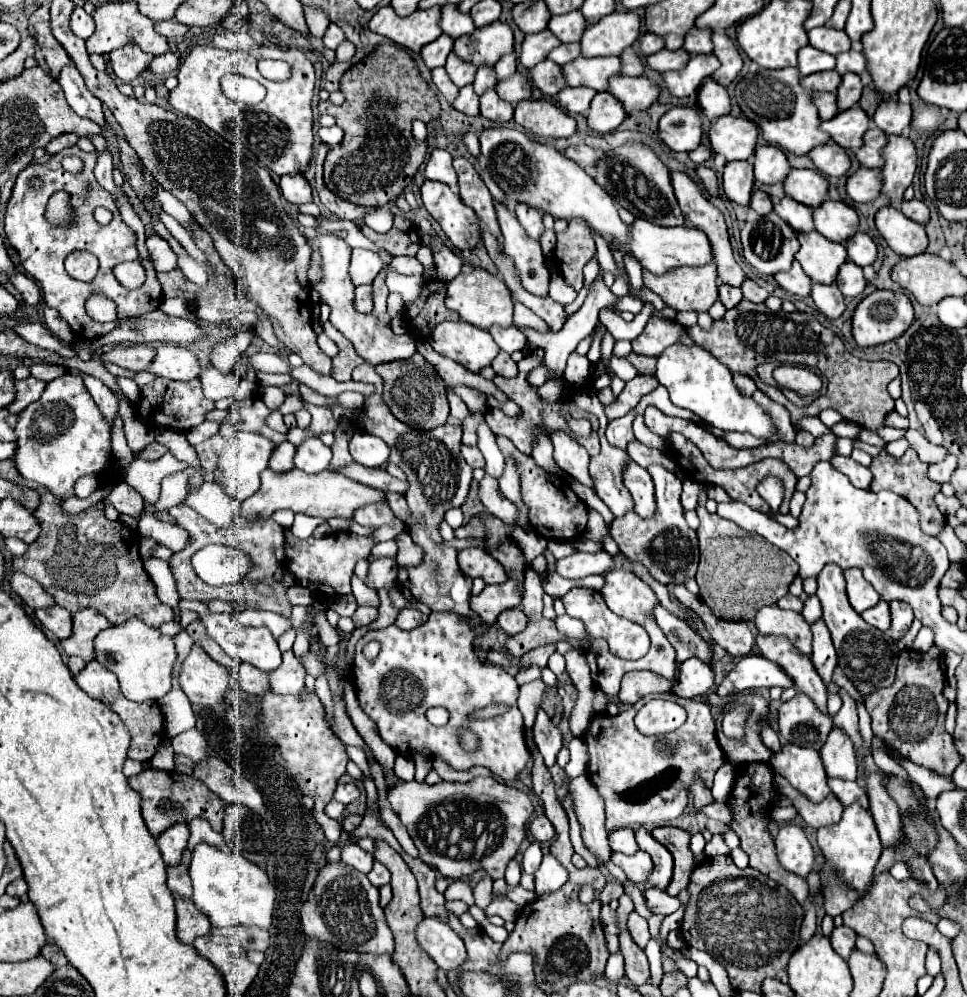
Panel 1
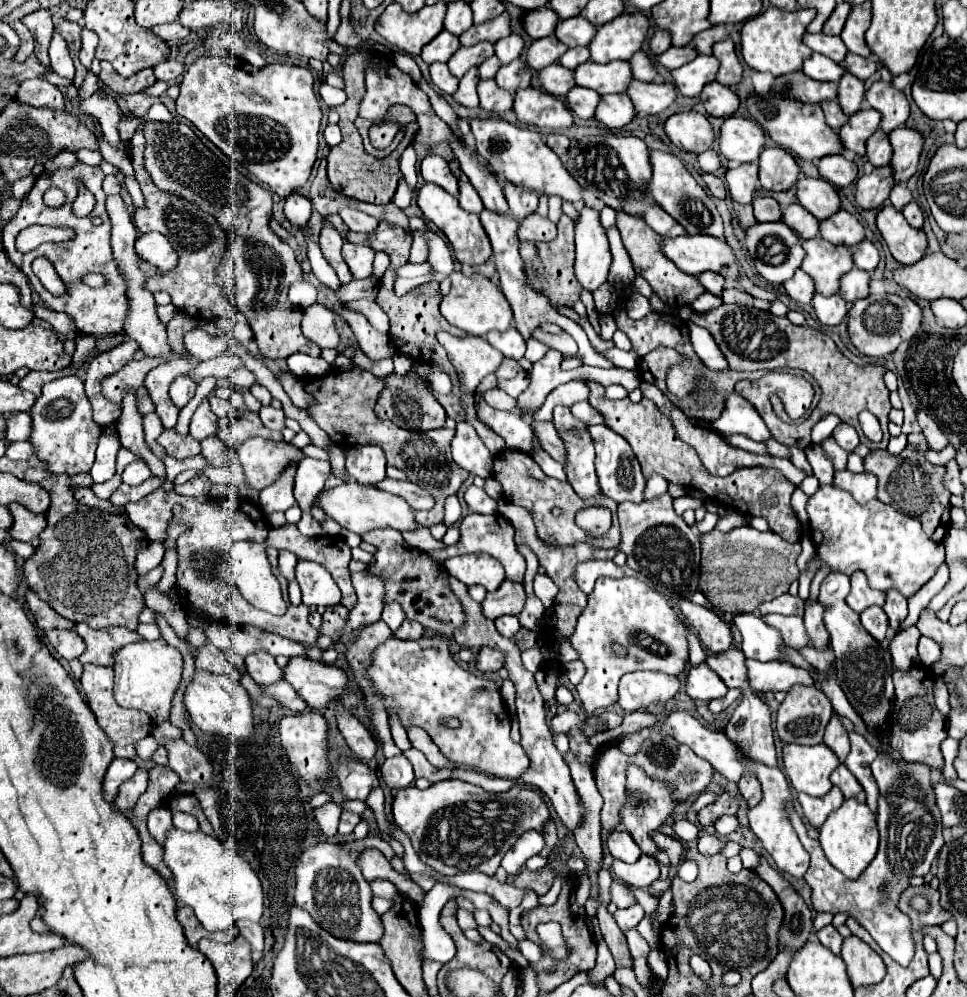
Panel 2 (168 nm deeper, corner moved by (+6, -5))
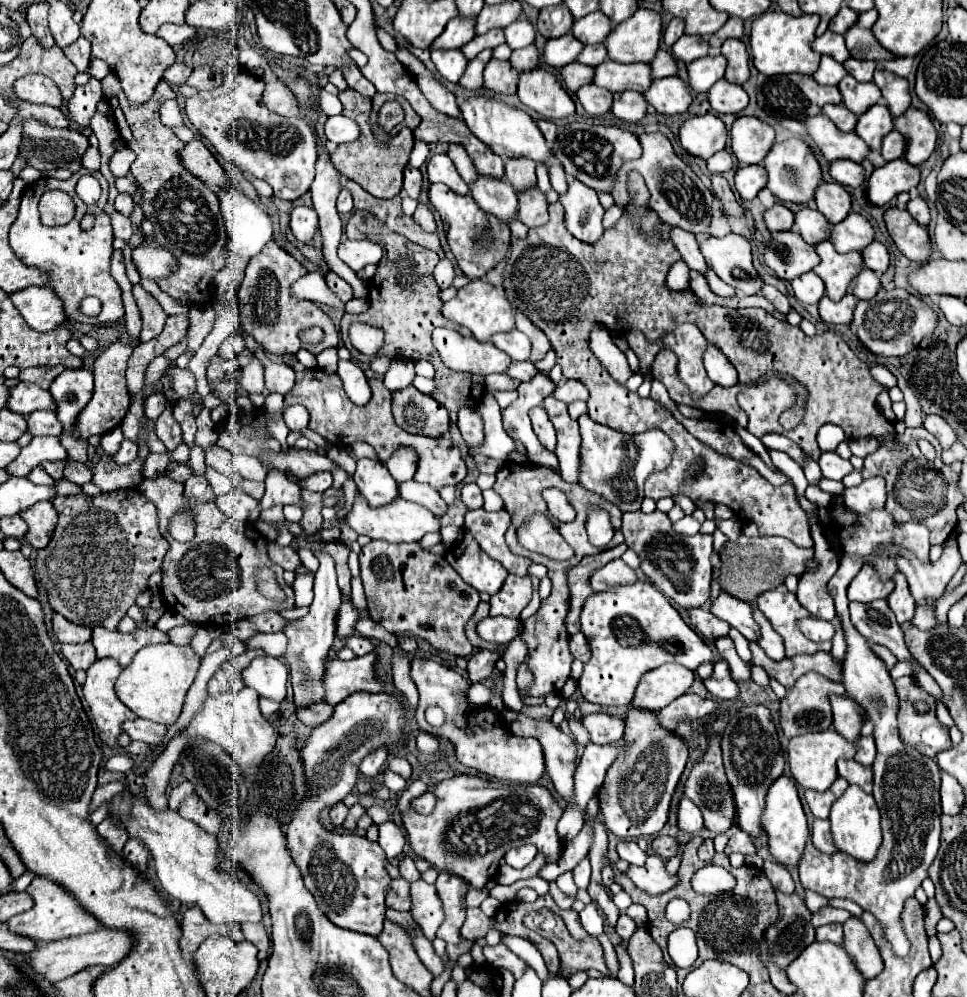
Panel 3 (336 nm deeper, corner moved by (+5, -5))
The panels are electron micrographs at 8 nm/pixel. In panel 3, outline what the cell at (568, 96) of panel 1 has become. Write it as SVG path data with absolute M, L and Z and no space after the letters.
M595 84L581 86L577 90L577 98L589 116L601 116L601 114L609 112L611 102L613 102L613 94Z

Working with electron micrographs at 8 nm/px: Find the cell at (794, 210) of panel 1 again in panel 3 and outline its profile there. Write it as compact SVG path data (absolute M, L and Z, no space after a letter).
M801 208L795 214L795 230L799 230L801 238L811 246L829 238L829 226L827 218L817 210Z

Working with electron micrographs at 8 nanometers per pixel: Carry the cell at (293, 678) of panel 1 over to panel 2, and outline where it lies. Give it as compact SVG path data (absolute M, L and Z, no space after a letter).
M306 656L290 658L284 668L284 680L290 682L314 710L326 708L348 692L348 676L342 668Z

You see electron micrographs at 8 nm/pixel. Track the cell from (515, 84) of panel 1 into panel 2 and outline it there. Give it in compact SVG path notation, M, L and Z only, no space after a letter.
M516 58L498 70L496 82L508 92L514 92L518 88L526 88L530 84L530 76L530 66L522 58Z

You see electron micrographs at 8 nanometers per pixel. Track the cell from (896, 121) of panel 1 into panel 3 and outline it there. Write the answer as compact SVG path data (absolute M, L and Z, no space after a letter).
M885 70L875 72L875 84L879 86L887 108L891 110L893 118L899 118L905 114L905 110L911 106L911 94L909 94L909 84L905 78L899 78L895 74L889 74Z

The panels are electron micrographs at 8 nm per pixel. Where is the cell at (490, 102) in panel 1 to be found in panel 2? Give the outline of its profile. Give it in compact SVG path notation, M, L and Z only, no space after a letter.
M494 78L478 82L478 96L480 96L480 106L484 110L496 112L496 114L502 114L502 112L510 110L512 100L514 100L514 96L508 90L500 88Z

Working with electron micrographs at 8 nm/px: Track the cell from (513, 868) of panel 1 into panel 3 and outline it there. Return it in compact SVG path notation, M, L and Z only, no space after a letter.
M525 844L525 846L519 846L519 848L509 850L509 852L505 854L505 862L507 862L509 866L513 866L513 868L525 868L525 866L535 858L535 854L537 854L537 848Z

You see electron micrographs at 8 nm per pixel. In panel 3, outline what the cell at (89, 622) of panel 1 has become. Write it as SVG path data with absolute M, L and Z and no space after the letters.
M95 626L93 628L93 636L91 642L97 650L97 658L115 658L123 668L131 662L133 654L149 644L161 644L167 642L167 634L157 630L155 626L151 628L141 628L133 634L123 634L119 630L109 632L103 626Z

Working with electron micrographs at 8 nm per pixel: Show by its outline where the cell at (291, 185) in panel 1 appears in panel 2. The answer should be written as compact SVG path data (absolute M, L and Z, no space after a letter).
M294 192L294 194L290 194L290 196L286 198L284 214L286 214L286 218L288 218L294 226L302 228L302 226L308 224L308 220L310 220L312 204L310 204L308 198L304 198L304 196L300 196L300 194Z

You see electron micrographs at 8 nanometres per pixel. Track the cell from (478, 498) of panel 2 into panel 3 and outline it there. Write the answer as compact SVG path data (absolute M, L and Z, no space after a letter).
M465 484L461 490L461 500L465 502L465 506L469 510L483 508L483 496L481 496L481 490L477 484Z

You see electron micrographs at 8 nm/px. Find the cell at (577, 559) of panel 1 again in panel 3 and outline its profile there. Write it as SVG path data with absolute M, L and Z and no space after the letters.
M621 558L611 560L609 564L605 564L603 568L595 570L589 578L589 586L593 588L593 592L603 592L611 586L625 586L625 584L633 584L637 580L635 570L631 570Z

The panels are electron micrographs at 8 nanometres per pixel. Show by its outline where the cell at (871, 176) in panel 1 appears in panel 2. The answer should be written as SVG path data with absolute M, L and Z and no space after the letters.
M880 166L880 168L874 168L874 172L858 178L854 196L856 196L856 202L866 210L880 208L888 200L890 190L894 186L896 182L892 176L892 166Z

